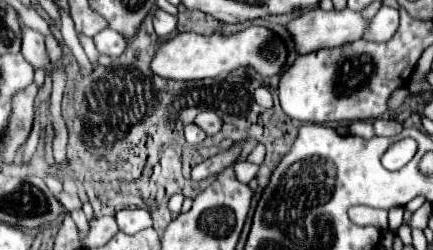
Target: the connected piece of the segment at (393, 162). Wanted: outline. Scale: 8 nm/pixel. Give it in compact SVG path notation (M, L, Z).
M405 138L403 140L393 143L381 157L381 163L385 169L391 169L391 171L397 171L401 169L403 165L407 165L413 155L417 153L417 143L412 138Z

